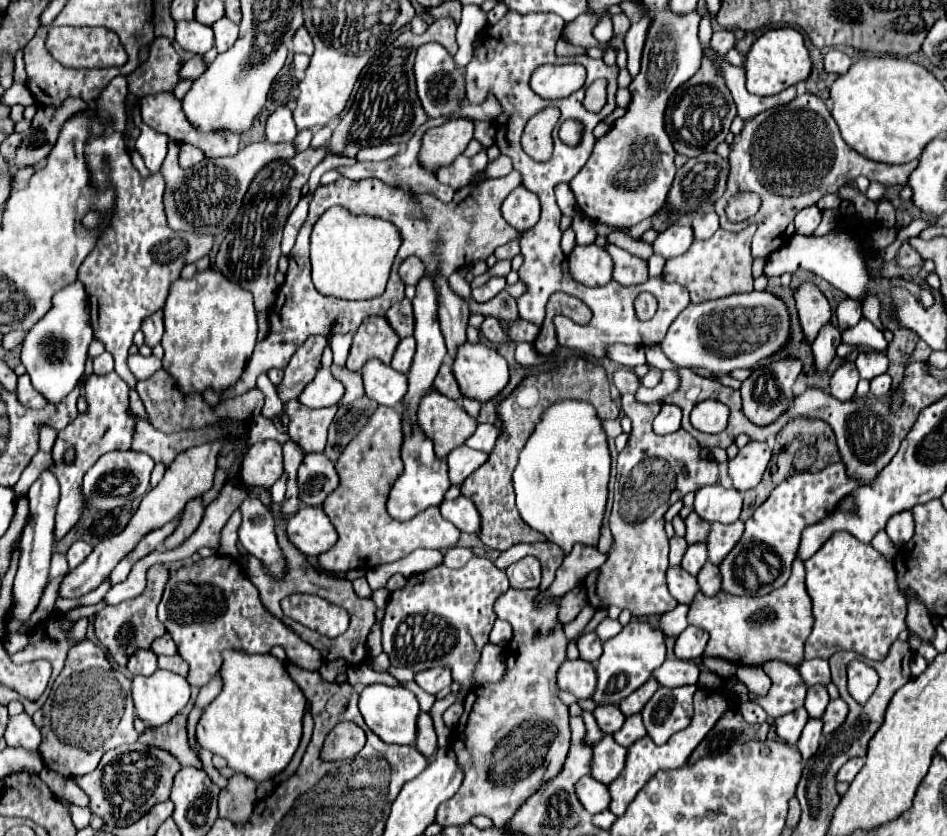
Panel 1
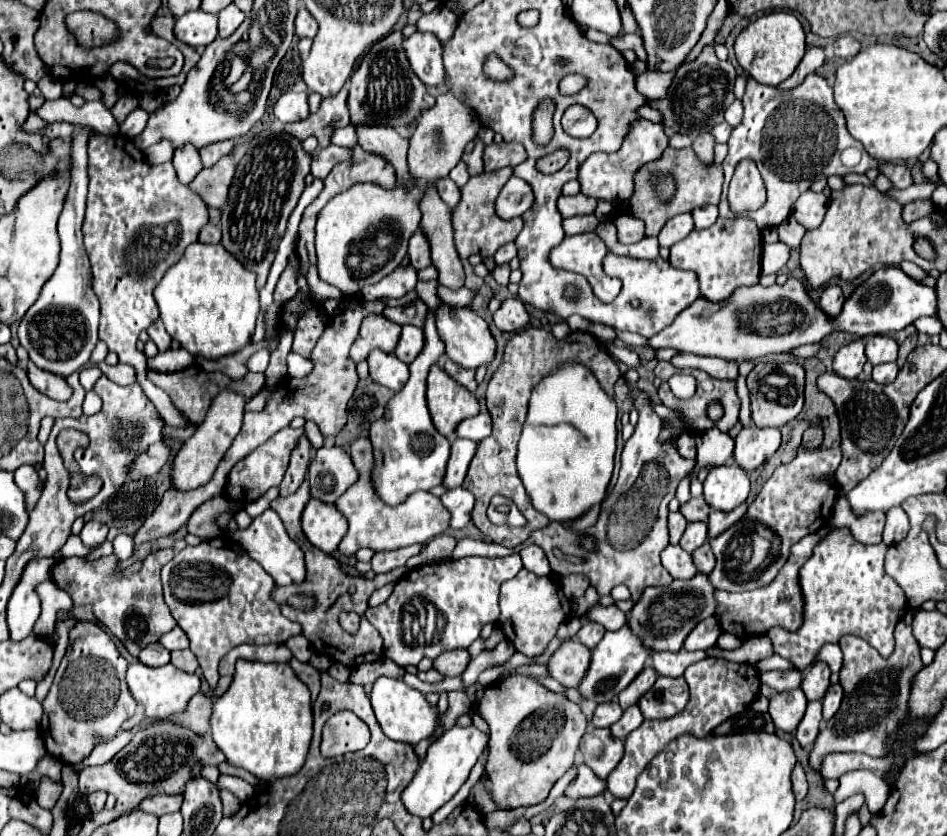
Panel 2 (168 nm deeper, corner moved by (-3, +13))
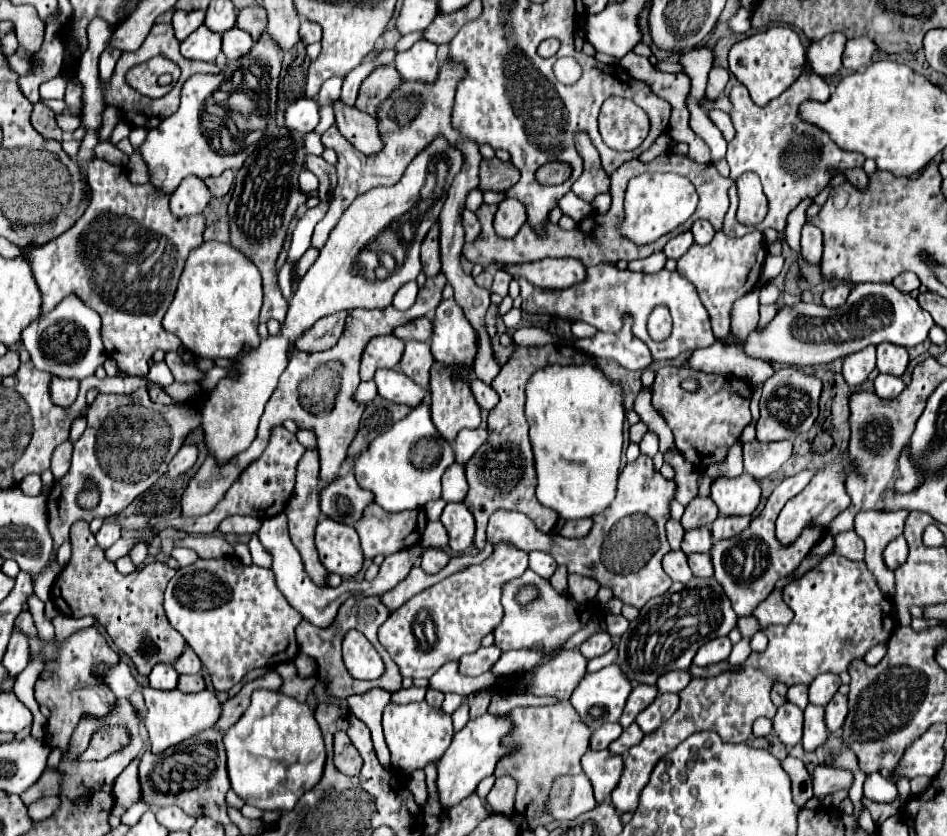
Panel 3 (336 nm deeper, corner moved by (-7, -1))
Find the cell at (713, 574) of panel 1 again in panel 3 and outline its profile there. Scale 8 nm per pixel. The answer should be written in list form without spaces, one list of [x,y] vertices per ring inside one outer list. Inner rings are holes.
[[[709,553],[689,555],[689,567],[695,577],[713,577],[713,565]]]

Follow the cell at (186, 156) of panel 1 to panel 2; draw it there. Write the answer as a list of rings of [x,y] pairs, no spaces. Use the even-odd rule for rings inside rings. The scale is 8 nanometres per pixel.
[[[185,145],[185,149],[177,149],[177,153],[173,155],[173,167],[179,183],[189,185],[197,177],[197,173],[203,169],[199,151],[193,149],[193,145]]]

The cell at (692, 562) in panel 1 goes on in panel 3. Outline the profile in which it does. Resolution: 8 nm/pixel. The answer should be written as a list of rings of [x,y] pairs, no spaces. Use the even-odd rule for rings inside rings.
[[[699,527],[699,529],[693,529],[693,531],[685,531],[683,545],[681,545],[685,555],[709,553],[711,547],[713,547],[713,539],[711,539],[709,527]]]

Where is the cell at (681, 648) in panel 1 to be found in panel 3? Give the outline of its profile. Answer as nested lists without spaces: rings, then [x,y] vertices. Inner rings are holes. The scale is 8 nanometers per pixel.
[[[715,637],[715,639],[711,639],[709,643],[705,643],[697,651],[697,655],[693,659],[693,665],[707,667],[707,665],[713,665],[713,663],[725,661],[729,657],[729,653],[731,653],[731,647],[733,645],[731,645],[729,637]]]

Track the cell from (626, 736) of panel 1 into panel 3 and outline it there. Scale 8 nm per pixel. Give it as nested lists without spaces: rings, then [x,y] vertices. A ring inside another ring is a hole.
[[[633,723],[633,725],[629,725],[629,727],[621,733],[621,737],[619,737],[617,741],[613,741],[613,743],[609,745],[609,751],[611,751],[611,753],[619,753],[621,757],[625,757],[627,751],[629,751],[633,745],[637,745],[641,739],[643,739],[641,727],[639,727],[637,723]]]

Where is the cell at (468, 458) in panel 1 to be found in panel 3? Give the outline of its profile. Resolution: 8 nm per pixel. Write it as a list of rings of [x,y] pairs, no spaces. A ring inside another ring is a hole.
[[[453,463],[443,475],[443,499],[449,501],[463,501],[467,495],[467,479],[465,479],[465,465]]]

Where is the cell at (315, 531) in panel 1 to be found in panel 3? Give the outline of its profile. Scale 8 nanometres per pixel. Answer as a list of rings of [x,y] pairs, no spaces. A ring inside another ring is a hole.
[[[323,517],[315,529],[315,547],[329,573],[349,579],[363,567],[359,537],[355,529],[345,523],[333,523],[331,519]]]

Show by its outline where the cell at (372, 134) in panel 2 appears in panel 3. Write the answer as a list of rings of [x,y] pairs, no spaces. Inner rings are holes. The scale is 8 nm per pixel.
[[[335,101],[335,125],[357,151],[365,155],[375,155],[381,151],[383,139],[379,135],[375,117],[365,115],[355,107],[345,107],[341,101]]]

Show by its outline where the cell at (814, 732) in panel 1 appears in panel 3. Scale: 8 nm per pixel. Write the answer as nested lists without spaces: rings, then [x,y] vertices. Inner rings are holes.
[[[807,705],[805,709],[805,729],[803,729],[803,739],[801,745],[805,751],[815,751],[817,747],[821,747],[827,739],[827,727],[825,727],[825,711],[823,707],[817,705]]]

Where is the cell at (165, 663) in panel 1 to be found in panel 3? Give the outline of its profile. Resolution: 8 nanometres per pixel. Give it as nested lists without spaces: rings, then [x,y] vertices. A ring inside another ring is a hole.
[[[197,673],[197,675],[179,675],[177,689],[183,691],[183,693],[197,693],[197,691],[205,689],[205,681],[203,681],[201,673]]]

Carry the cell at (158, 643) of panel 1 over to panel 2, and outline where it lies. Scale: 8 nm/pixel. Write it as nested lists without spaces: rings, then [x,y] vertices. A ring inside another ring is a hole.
[[[175,627],[173,631],[169,631],[169,633],[165,633],[165,635],[161,637],[161,645],[163,645],[165,649],[169,649],[169,651],[187,649],[187,647],[189,647],[189,639],[187,639],[187,635],[183,633],[181,627]]]

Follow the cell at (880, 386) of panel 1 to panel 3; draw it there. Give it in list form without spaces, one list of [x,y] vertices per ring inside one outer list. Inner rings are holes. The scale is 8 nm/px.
[[[879,373],[875,379],[875,393],[881,399],[895,399],[903,389],[905,389],[905,383],[901,381],[901,377]]]

